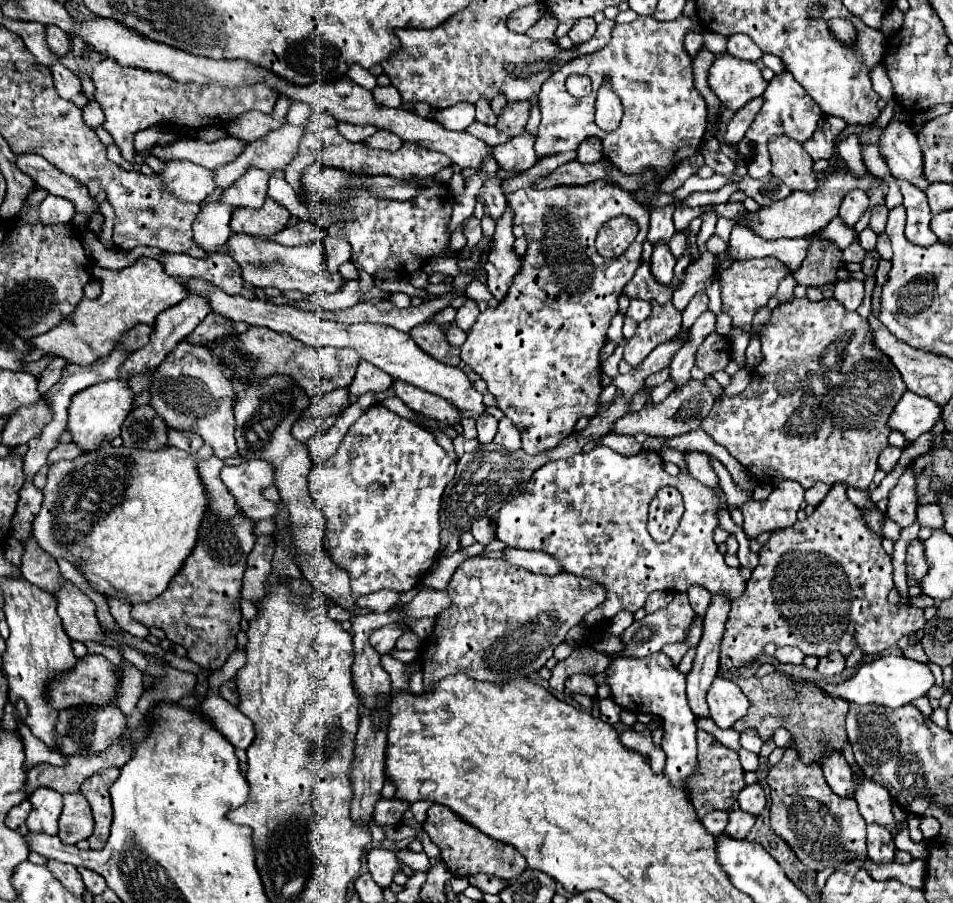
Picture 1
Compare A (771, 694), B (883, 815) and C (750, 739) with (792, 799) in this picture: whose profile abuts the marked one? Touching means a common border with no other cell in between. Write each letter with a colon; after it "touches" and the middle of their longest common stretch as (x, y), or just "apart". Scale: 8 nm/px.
A: touches (802, 761)
B: touches (859, 811)
C: apart

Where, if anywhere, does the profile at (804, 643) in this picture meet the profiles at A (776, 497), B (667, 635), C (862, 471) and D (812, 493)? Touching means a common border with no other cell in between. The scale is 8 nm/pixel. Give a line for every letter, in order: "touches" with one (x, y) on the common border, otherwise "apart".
A: touches (785, 527)
B: apart
C: touches (840, 482)
D: touches (825, 496)

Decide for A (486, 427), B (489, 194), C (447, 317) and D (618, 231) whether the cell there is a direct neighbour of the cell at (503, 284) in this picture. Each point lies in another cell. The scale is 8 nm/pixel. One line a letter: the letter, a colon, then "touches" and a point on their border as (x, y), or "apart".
A: apart
B: touches (502, 215)
C: apart
D: apart

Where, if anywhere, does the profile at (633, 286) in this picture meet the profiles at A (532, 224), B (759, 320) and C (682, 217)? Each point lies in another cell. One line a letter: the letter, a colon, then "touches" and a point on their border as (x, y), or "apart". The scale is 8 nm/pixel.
A: touches (630, 279)
B: apart
C: apart

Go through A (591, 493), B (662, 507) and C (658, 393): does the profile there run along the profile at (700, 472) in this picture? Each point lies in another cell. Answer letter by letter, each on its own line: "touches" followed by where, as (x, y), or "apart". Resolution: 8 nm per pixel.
A: touches (702, 482)
B: apart
C: apart

